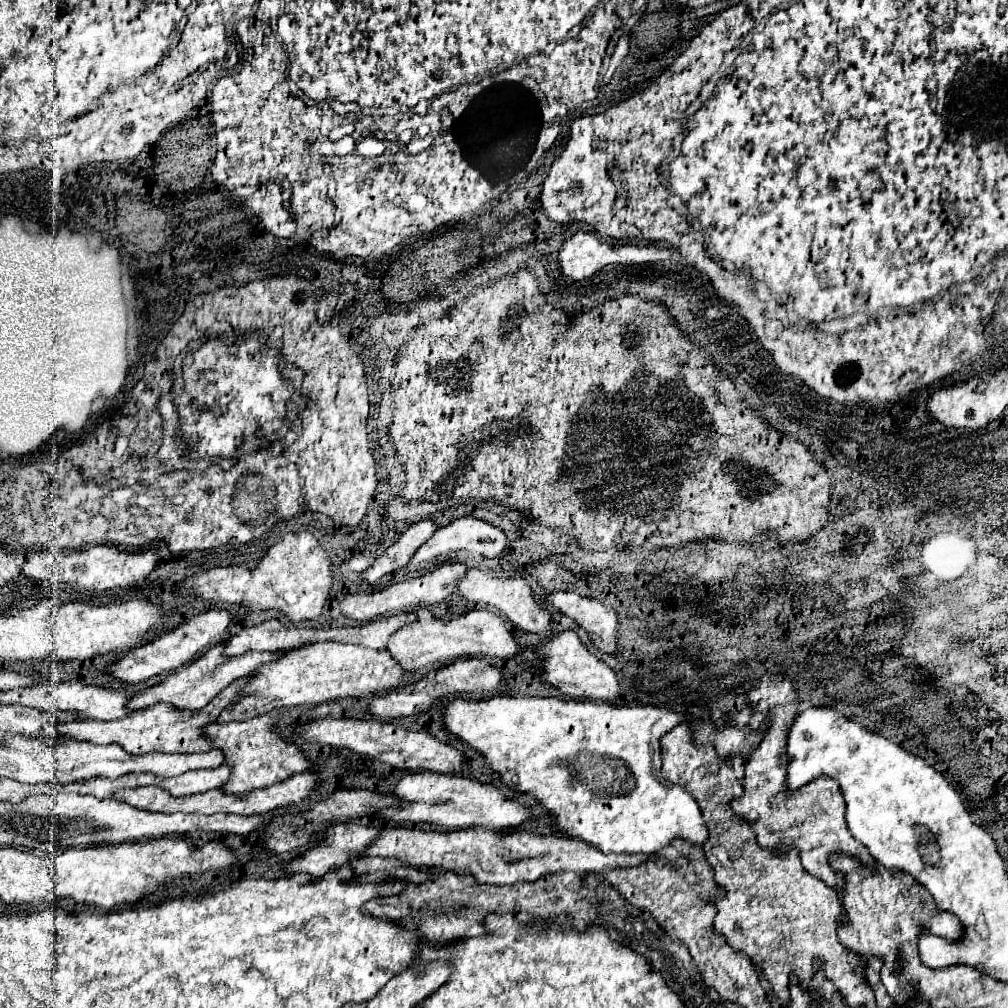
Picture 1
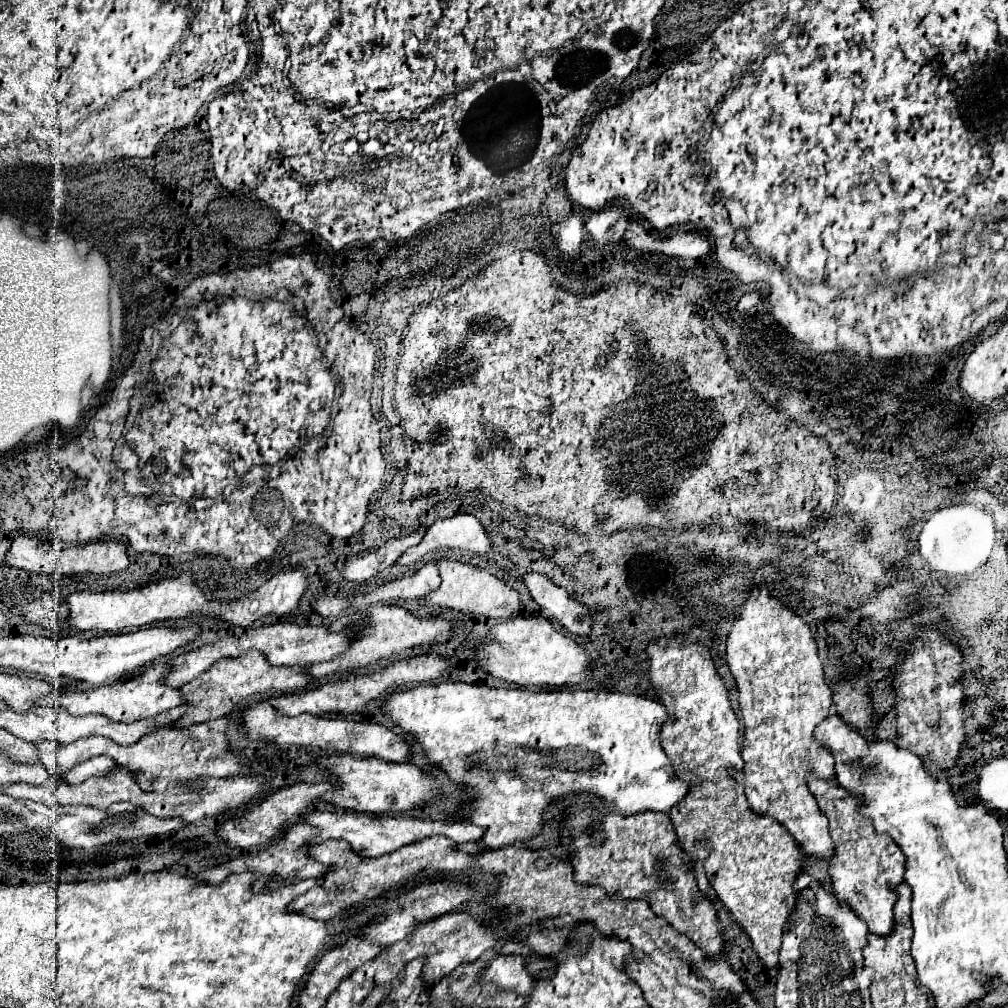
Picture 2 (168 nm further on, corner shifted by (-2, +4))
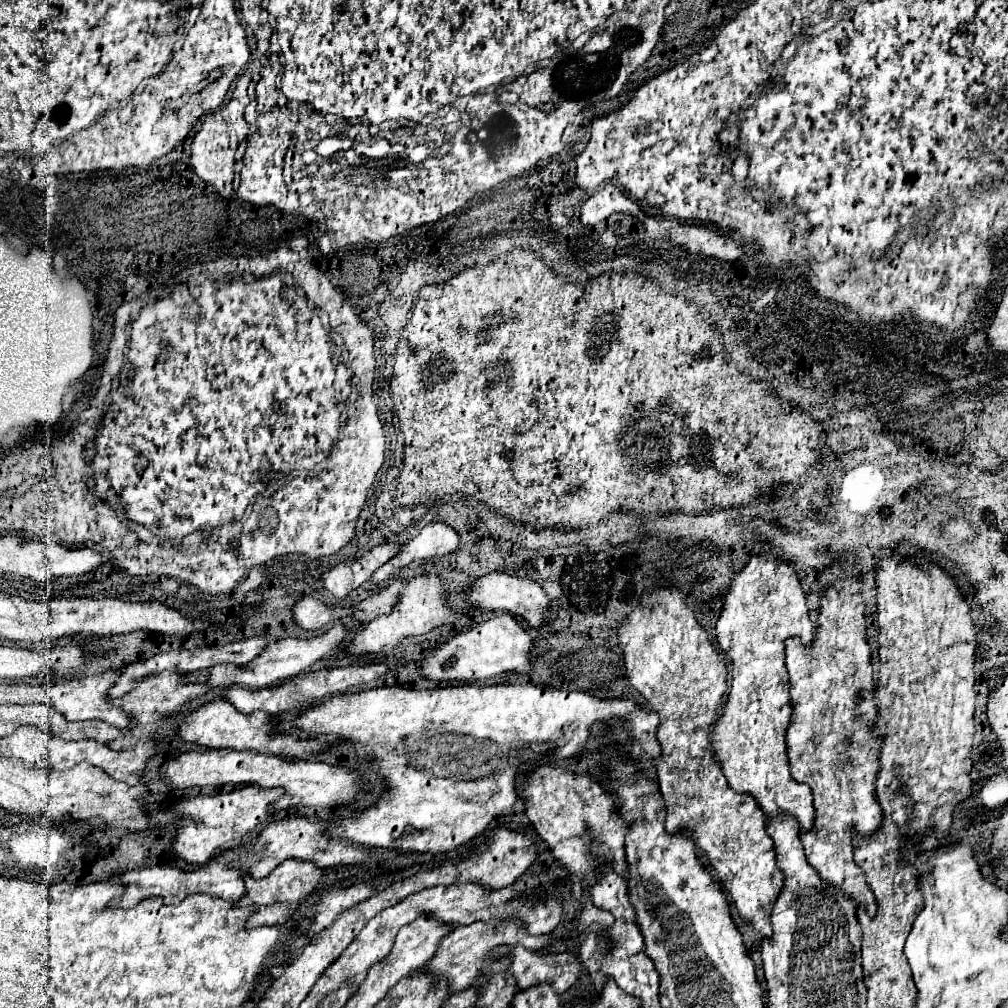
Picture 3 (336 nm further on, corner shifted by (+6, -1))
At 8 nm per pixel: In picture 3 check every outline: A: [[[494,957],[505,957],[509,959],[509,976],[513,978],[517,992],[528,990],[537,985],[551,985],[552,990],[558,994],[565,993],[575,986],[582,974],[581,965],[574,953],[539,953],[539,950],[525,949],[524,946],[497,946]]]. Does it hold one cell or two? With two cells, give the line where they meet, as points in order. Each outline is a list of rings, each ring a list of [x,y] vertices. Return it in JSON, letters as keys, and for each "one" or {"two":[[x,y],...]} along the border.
{"A":"one"}

